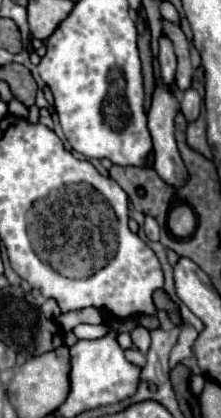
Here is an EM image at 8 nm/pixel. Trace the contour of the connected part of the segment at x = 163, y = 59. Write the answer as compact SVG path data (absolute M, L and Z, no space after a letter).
M161 34L161 38L159 38L159 64L161 64L161 78L165 80L165 84L171 90L177 90L173 84L173 72L177 66L177 58L173 52L173 44L165 34Z

